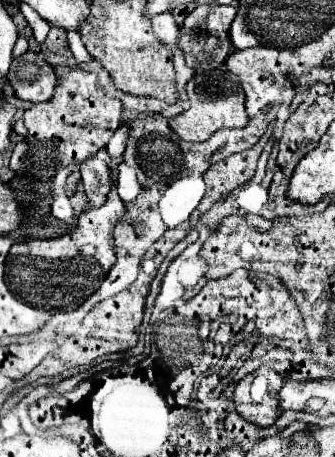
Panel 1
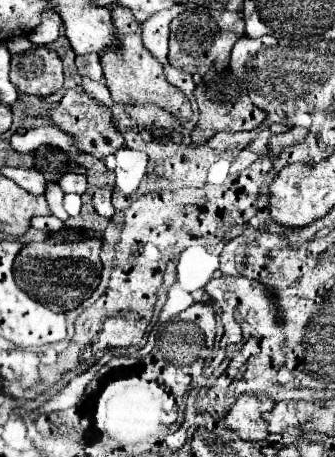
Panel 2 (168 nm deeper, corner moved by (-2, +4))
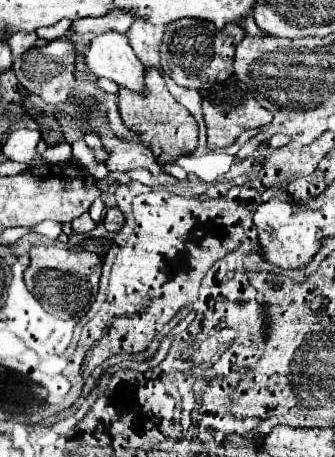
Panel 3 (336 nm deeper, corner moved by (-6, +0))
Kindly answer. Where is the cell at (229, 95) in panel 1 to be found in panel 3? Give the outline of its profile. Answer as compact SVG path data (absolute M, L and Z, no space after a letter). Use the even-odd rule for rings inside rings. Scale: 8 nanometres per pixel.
M234 75L222 83L216 83L212 89L208 89L208 93L202 101L202 109L204 109L206 127L208 127L208 147L210 149L228 147L240 137L242 131L256 129L256 127L268 125L272 121L272 113L268 109L260 107L256 103L256 99L252 97L252 93L248 91L248 87L242 81L238 81Z

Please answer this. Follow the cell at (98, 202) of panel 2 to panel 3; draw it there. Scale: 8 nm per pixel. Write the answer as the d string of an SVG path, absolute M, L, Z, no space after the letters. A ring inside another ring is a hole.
M110 209L104 217L104 227L106 231L120 231L124 227L124 213L120 209Z

